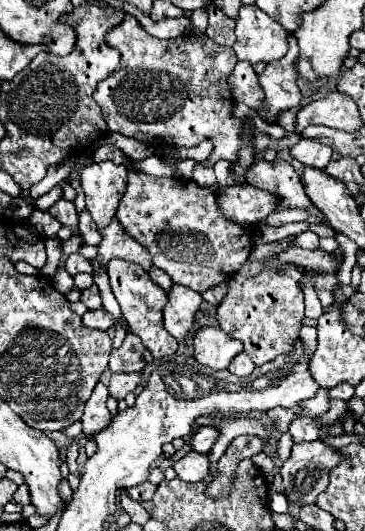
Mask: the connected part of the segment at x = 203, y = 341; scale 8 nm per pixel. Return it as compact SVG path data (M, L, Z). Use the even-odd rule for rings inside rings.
M203 328L197 332L195 340L195 360L211 370L225 370L231 360L241 354L241 342L227 336L221 328Z

